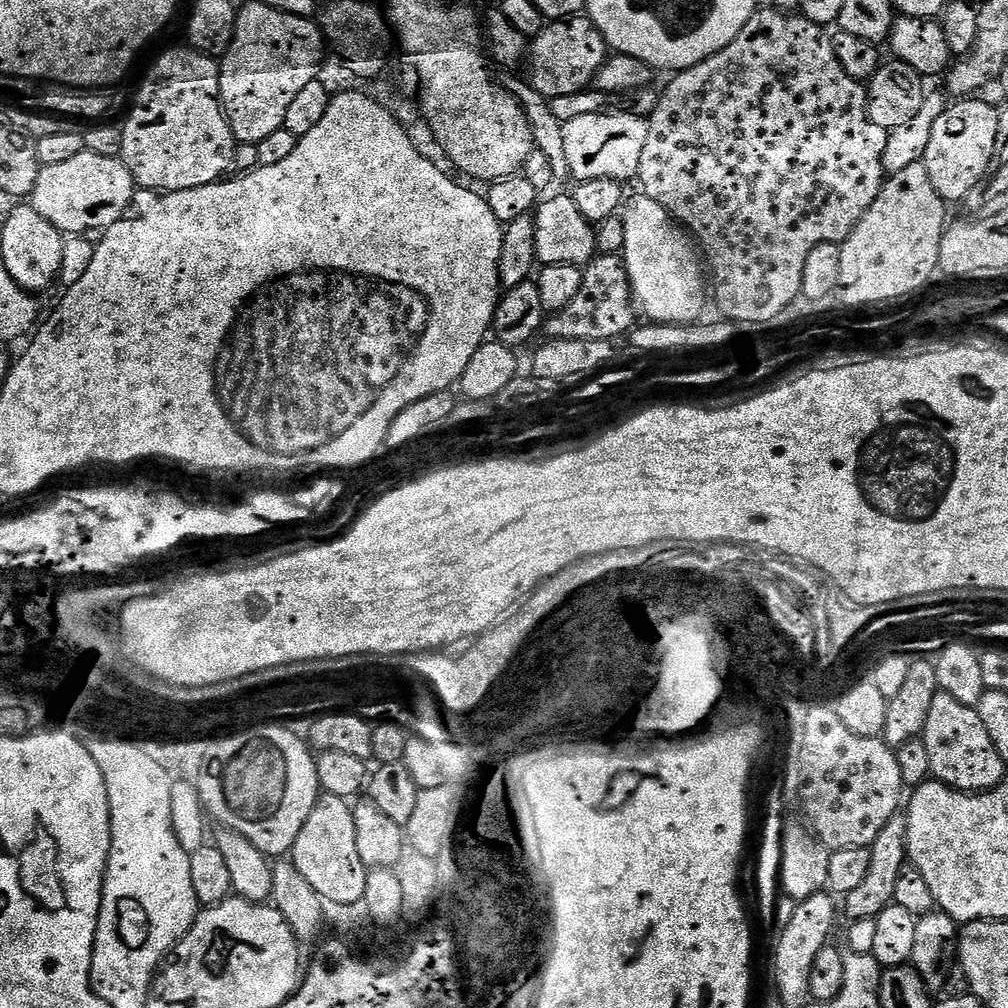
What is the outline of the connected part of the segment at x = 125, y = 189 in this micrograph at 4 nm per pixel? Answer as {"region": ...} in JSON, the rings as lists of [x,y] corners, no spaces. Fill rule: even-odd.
{"region":[[[85,150],[74,154],[67,162],[41,167],[38,182],[34,182],[30,207],[38,210],[38,214],[62,234],[99,233],[125,219],[127,212],[124,211],[131,206],[132,191],[137,188],[123,159]]]}

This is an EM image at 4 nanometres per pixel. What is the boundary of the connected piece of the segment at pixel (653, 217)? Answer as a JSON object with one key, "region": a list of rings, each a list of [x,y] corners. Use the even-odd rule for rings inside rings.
{"region":[[[636,194],[631,200],[632,197],[622,208],[626,230],[622,259],[632,285],[635,307],[639,311],[641,308],[654,324],[687,326],[697,323],[704,312],[706,272],[689,233],[648,196]]]}

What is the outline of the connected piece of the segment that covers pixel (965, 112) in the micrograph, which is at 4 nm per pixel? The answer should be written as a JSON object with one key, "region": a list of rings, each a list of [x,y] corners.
{"region":[[[960,98],[949,103],[944,113],[934,122],[930,146],[926,146],[923,163],[934,182],[934,190],[944,201],[960,200],[981,187],[996,155],[1000,112],[981,98]]]}

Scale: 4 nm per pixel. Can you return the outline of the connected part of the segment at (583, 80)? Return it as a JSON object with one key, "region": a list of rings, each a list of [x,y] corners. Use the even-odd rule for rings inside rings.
{"region":[[[564,18],[549,23],[530,44],[532,84],[537,94],[544,96],[540,98],[549,101],[566,94],[578,94],[595,81],[596,72],[603,66],[605,59],[604,35],[593,26],[591,19]]]}

